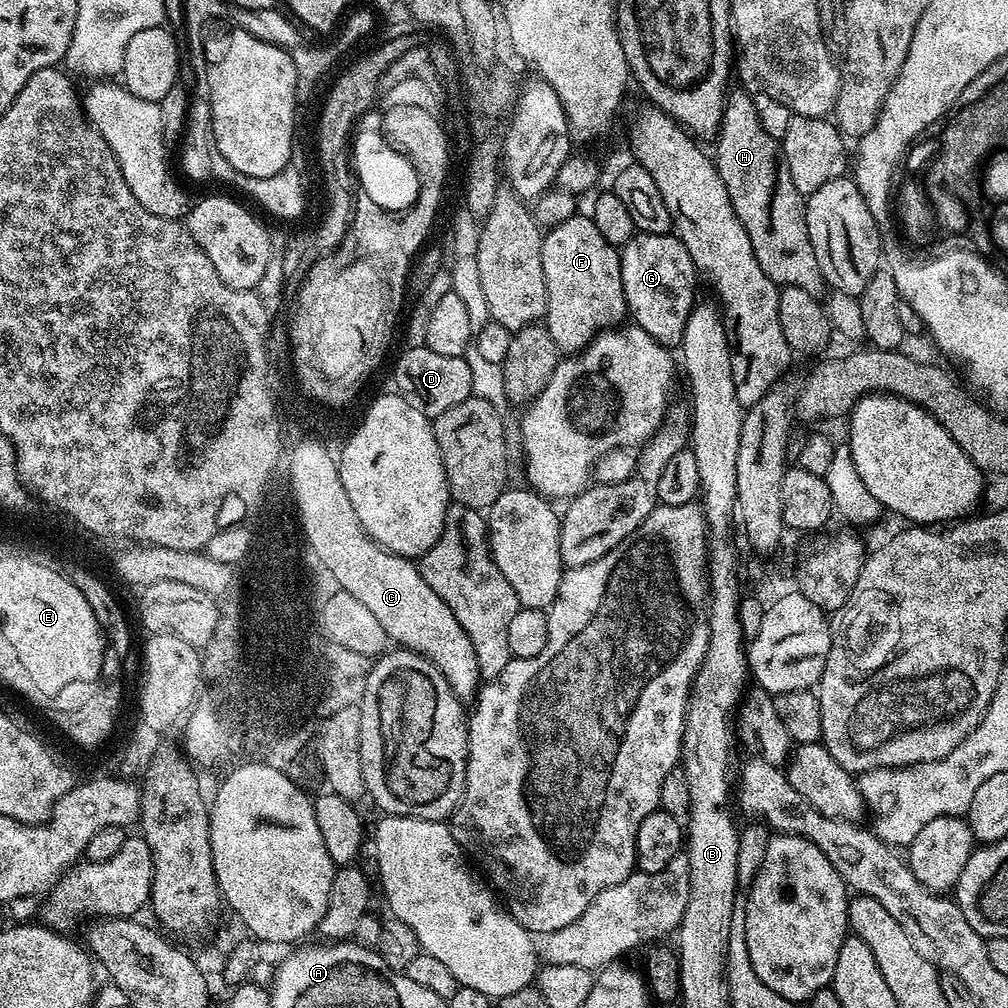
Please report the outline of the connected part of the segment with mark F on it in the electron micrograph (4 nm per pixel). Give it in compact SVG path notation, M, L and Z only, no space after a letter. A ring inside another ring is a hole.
M577 214L566 218L562 226L547 229L541 242L541 260L548 299L546 327L561 353L575 354L587 348L601 332L615 329L625 323L629 311L622 286L620 253L617 245L602 238L602 233L598 231L598 226L594 226L591 215Z

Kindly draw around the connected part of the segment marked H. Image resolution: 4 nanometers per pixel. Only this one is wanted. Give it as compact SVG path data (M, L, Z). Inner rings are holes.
M735 92L724 101L720 131L714 140L714 163L726 186L726 194L730 194L734 214L744 223L758 266L766 270L776 285L786 288L798 286L798 290L806 290L806 294L823 297L826 285L818 258L814 258L814 246L810 246L806 198L790 178L781 141L770 138L770 134L762 130L752 96Z

